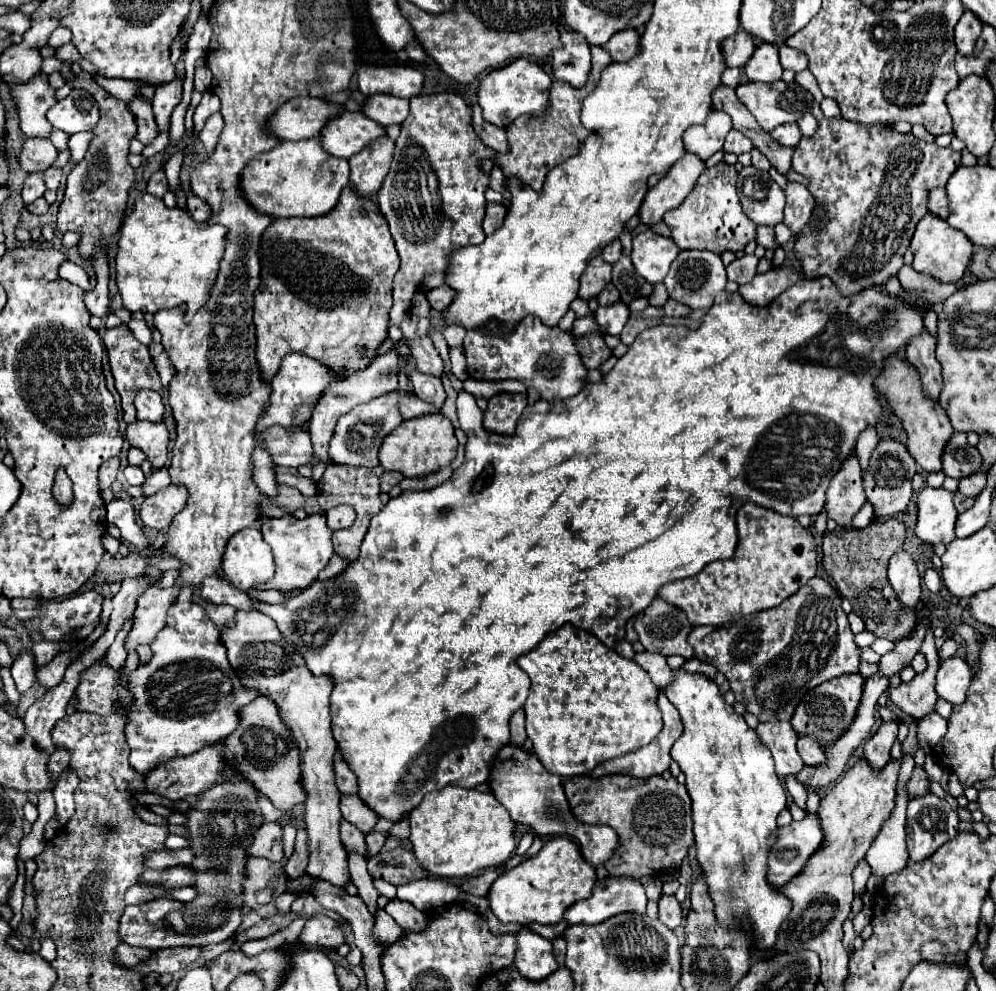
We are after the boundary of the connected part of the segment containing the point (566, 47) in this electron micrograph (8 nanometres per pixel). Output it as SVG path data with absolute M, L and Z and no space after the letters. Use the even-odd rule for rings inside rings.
M562 30L562 48L552 52L552 76L574 88L584 86L590 76L590 44L582 34Z

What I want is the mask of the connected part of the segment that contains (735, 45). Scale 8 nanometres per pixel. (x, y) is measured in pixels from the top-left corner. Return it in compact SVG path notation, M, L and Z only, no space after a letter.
M744 30L726 38L726 42L722 42L722 56L726 56L726 66L742 68L748 62L748 58L752 56L754 46L756 46L754 38L750 34L746 34Z

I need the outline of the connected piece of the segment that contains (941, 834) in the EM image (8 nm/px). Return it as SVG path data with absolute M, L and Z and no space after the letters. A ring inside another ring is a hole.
M934 792L910 798L908 800L908 818L906 818L906 844L908 844L910 858L916 862L930 858L934 850L938 850L944 842L948 842L950 838L958 834L958 822L960 818L956 810L946 802L946 798L938 798Z

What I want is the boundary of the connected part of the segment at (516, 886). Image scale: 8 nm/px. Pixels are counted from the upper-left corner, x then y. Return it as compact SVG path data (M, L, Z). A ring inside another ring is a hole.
M552 838L536 856L522 860L518 866L498 876L488 892L488 900L490 910L502 924L558 924L574 902L590 898L594 884L594 866L582 858L578 846L568 838Z

